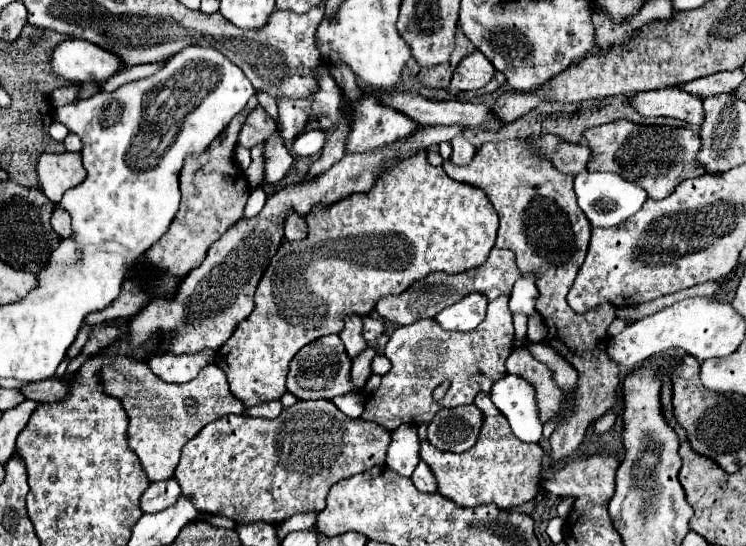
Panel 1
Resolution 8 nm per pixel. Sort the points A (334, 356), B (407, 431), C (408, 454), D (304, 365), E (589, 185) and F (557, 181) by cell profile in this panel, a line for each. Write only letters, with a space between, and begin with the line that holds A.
A D
B C
E
F

